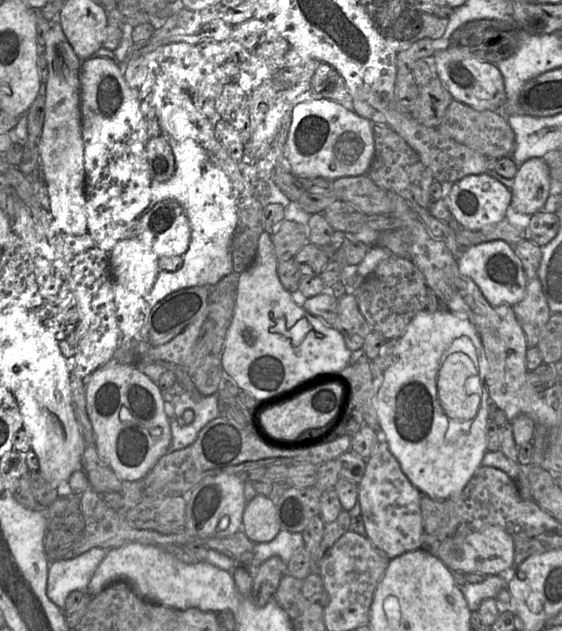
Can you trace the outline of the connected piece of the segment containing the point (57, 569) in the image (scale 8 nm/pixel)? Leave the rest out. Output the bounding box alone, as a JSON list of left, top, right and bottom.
[46,547,106,609]

